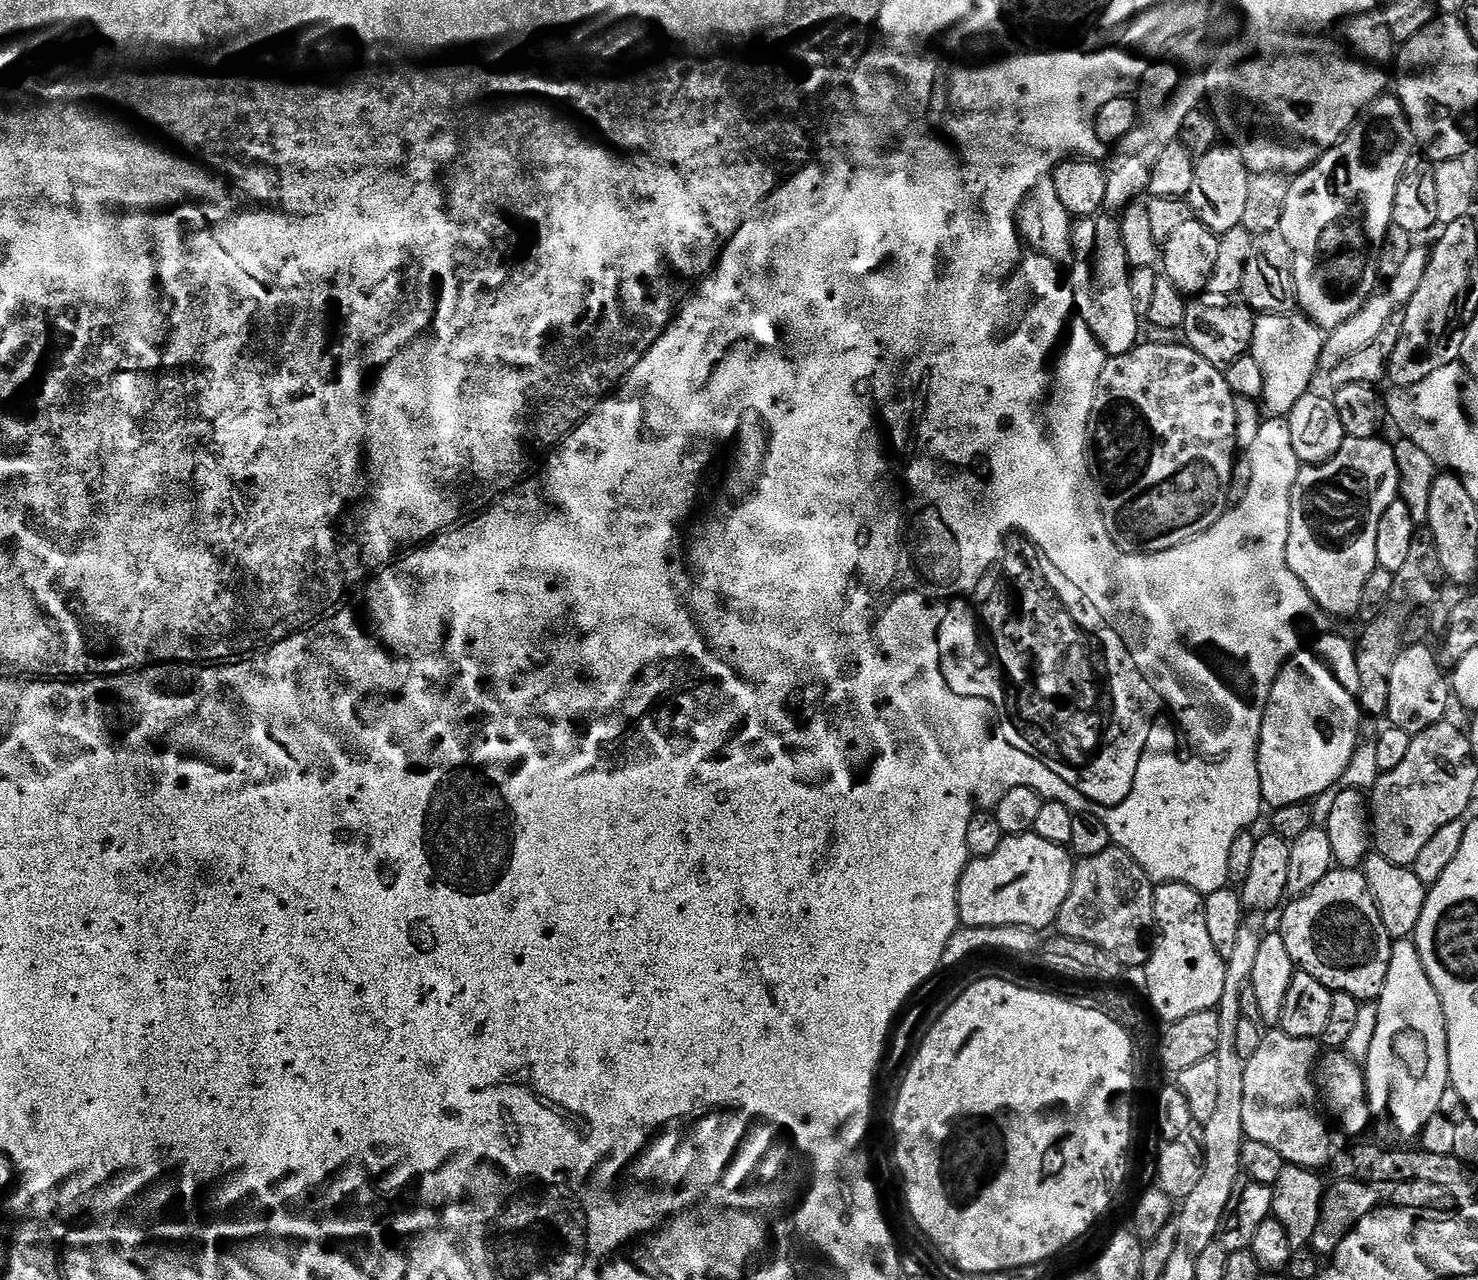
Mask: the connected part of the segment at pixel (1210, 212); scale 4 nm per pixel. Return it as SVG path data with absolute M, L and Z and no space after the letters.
M1235 147L1211 148L1207 154L1196 160L1194 170L1194 186L1190 186L1190 194L1186 197L1192 208L1193 217L1201 220L1205 226L1217 234L1226 230L1234 230L1242 222L1246 211L1250 182L1248 168L1244 165L1239 151Z

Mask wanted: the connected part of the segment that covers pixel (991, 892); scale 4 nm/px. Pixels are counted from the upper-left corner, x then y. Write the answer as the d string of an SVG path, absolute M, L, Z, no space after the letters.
M1024 832L1020 836L1005 836L1002 846L994 850L986 858L975 858L966 867L958 886L958 910L960 911L960 922L966 928L1052 928L1055 925L1058 914L1062 910L1062 902L1066 902L1066 894L1070 894L1072 885L1072 869L1074 867L1074 857L1068 848L1054 846L1054 842L1046 842L1046 838L1038 838L1035 832Z

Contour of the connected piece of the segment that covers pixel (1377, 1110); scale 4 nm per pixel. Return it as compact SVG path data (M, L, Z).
M1415 939L1393 943L1390 970L1376 1004L1378 1030L1363 1065L1368 1087L1368 1105L1377 1121L1389 1120L1404 1142L1412 1142L1440 1110L1442 1094L1450 1086L1448 1079L1448 1031L1438 990L1422 966Z

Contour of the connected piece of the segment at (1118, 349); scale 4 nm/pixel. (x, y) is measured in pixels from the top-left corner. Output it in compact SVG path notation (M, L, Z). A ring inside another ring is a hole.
M1100 214L1095 217L1095 221L1098 226L1098 242L1094 246L1092 257L1071 265L1070 283L1076 313L1082 318L1082 322L1086 322L1090 334L1094 334L1105 353L1117 356L1136 347L1141 339L1142 317L1134 310L1133 293L1130 291L1131 271L1126 250L1122 247L1119 219L1112 214Z

